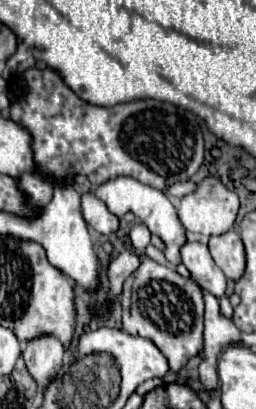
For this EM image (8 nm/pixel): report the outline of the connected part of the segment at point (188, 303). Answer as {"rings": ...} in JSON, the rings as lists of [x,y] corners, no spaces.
{"rings":[[[144,258],[140,268],[126,278],[120,294],[120,304],[124,330],[132,336],[144,336],[160,348],[170,364],[170,372],[162,380],[166,384],[174,382],[180,368],[202,346],[204,302],[200,288],[190,278],[182,278],[176,268],[160,266],[154,260]]]}

